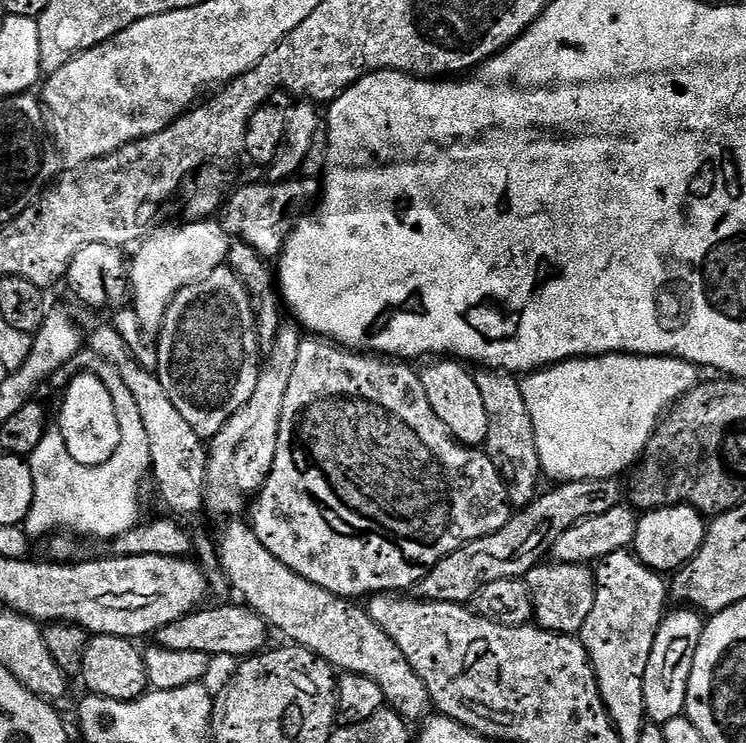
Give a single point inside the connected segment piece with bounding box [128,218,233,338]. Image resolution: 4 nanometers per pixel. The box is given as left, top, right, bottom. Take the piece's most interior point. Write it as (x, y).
(173, 258)

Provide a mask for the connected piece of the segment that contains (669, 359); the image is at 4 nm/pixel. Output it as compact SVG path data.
M617 354L615 356L590 356L575 360L563 360L560 364L552 364L549 368L541 368L538 372L527 373L520 380L520 389L522 390L522 398L526 398L526 410L530 410L530 422L534 422L534 438L536 439L541 473L547 479L549 476L552 482L561 484L569 484L579 480L610 480L623 477L623 472L626 471L625 473L627 473L643 456L649 438L655 434L656 427L660 425L668 409L676 401L682 399L691 388L696 387L698 383L696 372L698 373L697 365L687 364L684 360L675 360L673 356L625 356Z

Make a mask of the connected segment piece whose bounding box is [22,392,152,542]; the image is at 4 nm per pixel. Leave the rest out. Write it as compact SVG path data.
M124 392L122 400L128 413L125 411L122 416L120 445L102 466L82 466L74 462L59 430L49 430L42 442L38 442L38 450L30 457L34 502L22 525L29 537L48 538L67 530L77 537L89 536L92 540L111 542L141 523L140 483L152 471L150 442L146 439L146 425L142 423L142 414L138 414L134 394Z

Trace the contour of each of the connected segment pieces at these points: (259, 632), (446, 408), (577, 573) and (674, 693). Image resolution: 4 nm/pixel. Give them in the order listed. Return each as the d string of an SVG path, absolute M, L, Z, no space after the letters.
M243 603L220 604L217 608L201 607L189 616L170 622L162 631L155 633L154 640L161 648L169 650L194 650L194 654L206 654L209 658L216 656L236 656L247 658L265 651L270 626L258 613Z
M440 358L425 364L428 365L424 369L421 367L418 375L426 390L426 402L430 402L434 414L442 418L454 440L467 448L479 449L486 442L490 422L486 418L486 405L482 403L475 375L471 371L468 373L469 369L455 358Z
M541 562L522 578L530 590L532 618L537 628L557 632L560 636L576 636L590 618L596 597L596 573L587 564Z
M696 610L669 611L660 623L654 638L654 650L650 650L650 662L646 662L644 697L646 698L645 717L653 724L663 726L674 718L685 715L686 694L690 686L690 670L694 670L694 654L704 633L705 621Z

